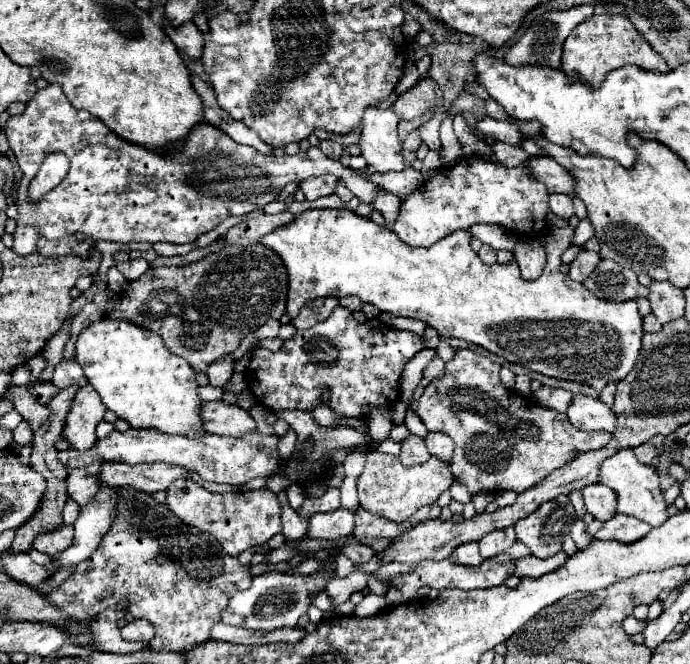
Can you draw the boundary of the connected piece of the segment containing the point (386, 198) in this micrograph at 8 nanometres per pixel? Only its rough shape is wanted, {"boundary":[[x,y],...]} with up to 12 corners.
{"boundary":[[380,189],[374,209],[384,215],[386,227],[392,229],[400,199]]}

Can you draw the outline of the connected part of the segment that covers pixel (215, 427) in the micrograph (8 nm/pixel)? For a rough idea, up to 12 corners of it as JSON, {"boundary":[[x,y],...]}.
{"boundary":[[224,401],[202,403],[204,429],[244,437],[256,431],[252,415]]}

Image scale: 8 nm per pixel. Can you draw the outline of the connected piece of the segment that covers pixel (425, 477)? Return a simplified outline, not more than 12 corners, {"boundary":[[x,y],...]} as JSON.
{"boundary":[[370,451],[358,477],[362,509],[402,523],[436,503],[454,477],[430,457],[404,467]]}

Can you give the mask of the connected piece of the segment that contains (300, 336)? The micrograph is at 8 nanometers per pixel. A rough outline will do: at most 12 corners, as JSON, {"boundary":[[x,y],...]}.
{"boundary":[[338,305],[246,381],[274,411],[338,417],[400,399],[420,335]]}

